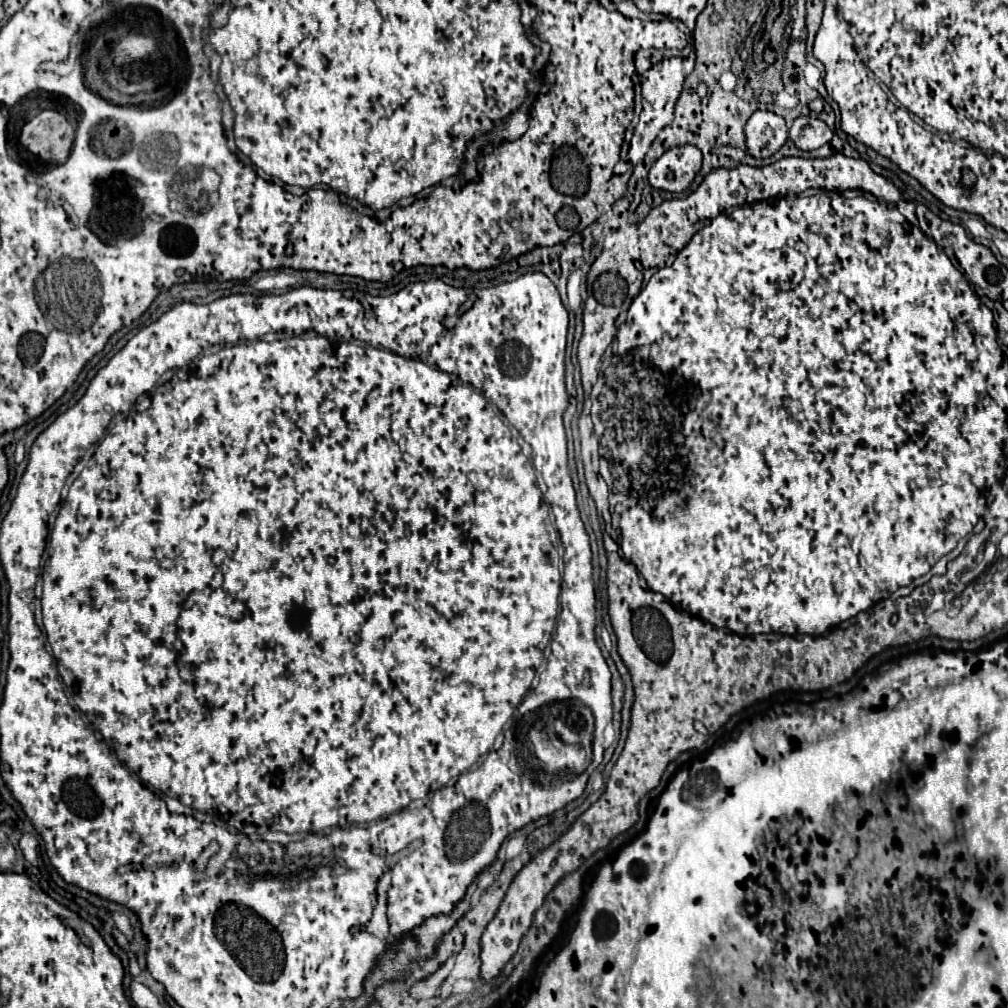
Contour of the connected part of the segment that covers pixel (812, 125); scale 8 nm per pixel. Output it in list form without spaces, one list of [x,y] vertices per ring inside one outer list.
[[[798,117],[790,129],[790,139],[798,149],[814,151],[832,139],[832,131],[816,117]]]

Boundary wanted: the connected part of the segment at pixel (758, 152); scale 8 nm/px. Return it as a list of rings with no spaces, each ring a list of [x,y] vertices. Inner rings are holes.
[[[756,111],[746,123],[746,147],[756,159],[774,155],[788,139],[788,129],[782,117],[772,111]]]

